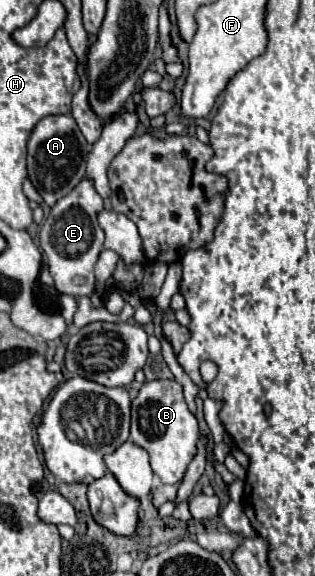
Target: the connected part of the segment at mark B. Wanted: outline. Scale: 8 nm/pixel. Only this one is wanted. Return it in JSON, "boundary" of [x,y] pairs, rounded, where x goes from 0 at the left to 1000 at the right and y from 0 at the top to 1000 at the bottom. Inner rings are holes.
{"boundary":[[[486,660],[448,670],[441,688],[416,701],[416,767],[473,785],[479,813],[517,840],[575,837],[600,802],[625,788],[632,767],[632,736],[594,708],[575,667],[556,660]]]}

